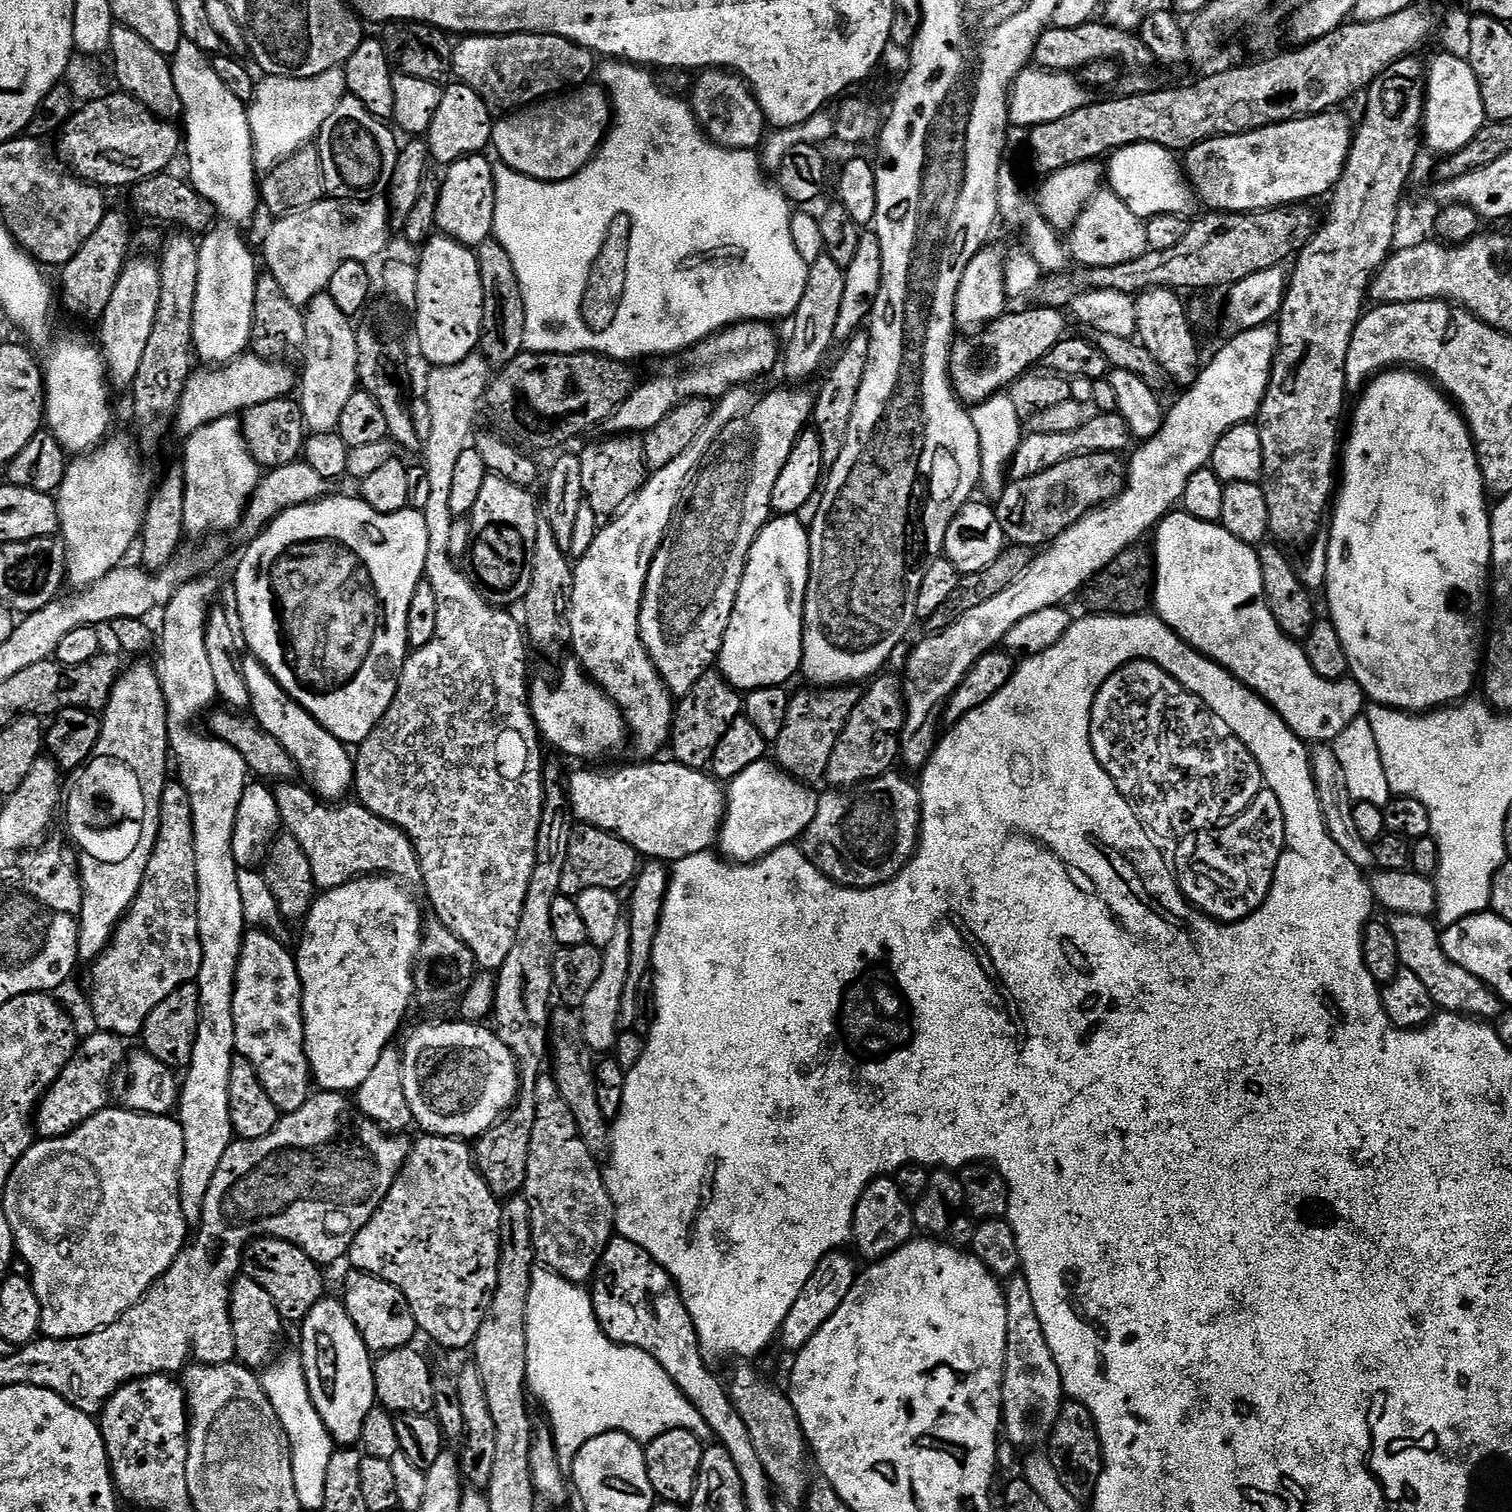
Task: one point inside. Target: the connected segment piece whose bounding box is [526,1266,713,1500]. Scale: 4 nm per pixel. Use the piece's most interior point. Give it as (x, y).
(588, 1385)

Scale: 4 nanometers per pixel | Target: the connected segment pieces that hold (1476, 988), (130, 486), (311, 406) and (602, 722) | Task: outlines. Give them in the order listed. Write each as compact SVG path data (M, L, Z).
M1394 914L1389 930L1396 940L1400 966L1411 970L1429 990L1433 1005L1447 1012L1457 1012L1473 1018L1494 1020L1504 1010L1503 1000L1480 978L1458 966L1441 946L1441 933L1427 916Z
M114 436L105 439L99 448L77 455L69 463L54 496L60 516L58 532L66 553L66 580L76 590L89 588L110 570L121 567L124 555L132 544L134 548L141 535L150 485L140 473L134 448L132 453L122 437Z
M327 292L316 295L308 303L304 310L305 320L305 342L302 349L304 356L304 372L302 374L302 386L298 403L303 410L305 427L315 434L326 434L333 432L338 424L338 419L342 416L343 407L353 397L358 390L359 380L357 376L358 368L358 344L355 325L351 319L338 308L336 302L332 300Z
M571 662L551 684L548 680L533 679L530 684L530 707L536 727L543 739L560 752L580 760L596 760L626 744L624 715L600 687L589 678L579 663Z

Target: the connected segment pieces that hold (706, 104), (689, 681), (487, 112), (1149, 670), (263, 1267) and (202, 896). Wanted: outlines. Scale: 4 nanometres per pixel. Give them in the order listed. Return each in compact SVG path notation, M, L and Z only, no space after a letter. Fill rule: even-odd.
M709 68L697 76L700 77L692 88L690 103L692 113L696 115L708 139L715 140L724 148L759 149L759 144L764 140L766 114L756 101L751 86L735 72L722 68Z
M800 386L788 387L776 388L764 397L760 396L747 414L721 430L695 473L686 503L679 509L648 571L640 603L640 637L673 697L684 697L717 663L752 543L773 515L771 494L774 484L800 433L812 419L813 393L803 392L804 388Z
M452 82L444 88L442 94L442 103L438 105L438 111L434 113L434 122L430 122L426 133L426 145L428 155L433 161L440 163L441 166L447 166L463 156L475 156L485 151L492 143L492 126L494 123L494 113L492 109L486 106L486 102L470 86L459 82Z
M1137 660L1124 665L1101 686L1100 693L1096 695L1096 700L1092 704L1092 749L1096 755L1096 761L1104 767L1106 774L1110 774L1110 778L1118 786L1120 793L1132 801L1144 827L1156 838L1161 838L1160 836L1183 838L1189 834L1207 832L1225 819L1224 800L1230 799L1232 792L1240 792L1245 788L1248 791L1247 795L1253 797L1266 787L1258 762L1250 754L1248 747L1233 734L1230 726L1226 726L1226 722L1222 722L1222 718L1218 718L1218 714L1210 711L1193 692L1187 692L1169 672L1163 672L1160 667L1148 660Z
M271 1236L253 1240L243 1249L242 1272L274 1298L274 1306L278 1306L280 1319L285 1322L303 1322L310 1310L314 1310L314 1306L326 1296L321 1265L290 1240L273 1240Z
M193 578L176 589L170 602L165 604L162 609L164 629L158 632L158 652L160 648L158 671L160 685L164 691L164 701L168 707L170 752L174 757L175 767L176 764L178 766L179 783L187 790L191 804L195 877L198 879L198 930L199 941L202 942L202 966L199 967L196 979L199 986L198 1034L195 1036L194 1051L186 1069L188 1076L183 1077L180 1098L176 1107L179 1122L183 1127L183 1138L186 1142L180 1171L180 1201L182 1202L182 1214L192 1226L201 1223L206 1202L206 1190L210 1190L210 1182L214 1182L214 1174L218 1171L218 1162L222 1162L222 1154L226 1154L226 1150L229 1149L234 1139L230 1122L230 1071L236 1055L237 1040L234 1029L233 998L241 942L244 941L244 933L248 926L244 918L237 882L239 868L233 857L233 832L234 822L237 821L238 806L241 804L242 794L247 787L250 773L245 765L245 759L234 750L234 746L208 734L199 736L194 729L188 728L192 724L192 719L199 712L207 713L213 707L212 700L217 699L213 670L209 663L209 655L206 654L207 620L212 604L210 602L216 588L210 581L204 579L208 578Z

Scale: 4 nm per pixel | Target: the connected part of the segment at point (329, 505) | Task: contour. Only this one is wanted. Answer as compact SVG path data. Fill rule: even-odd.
M332 494L325 499L315 500L313 504L303 504L286 510L249 544L252 545L245 550L244 557L236 568L236 612L240 615L238 628L242 633L243 643L248 643L247 651L262 662L264 669L279 682L282 690L286 690L289 698L298 701L327 732L338 738L341 744L363 744L364 739L376 729L376 724L386 714L396 693L396 682L404 669L404 661L410 655L406 638L406 618L410 614L410 598L414 598L414 590L424 580L428 549L423 511L407 507L402 512L382 514L369 506L363 498L356 497L355 500L352 496Z

